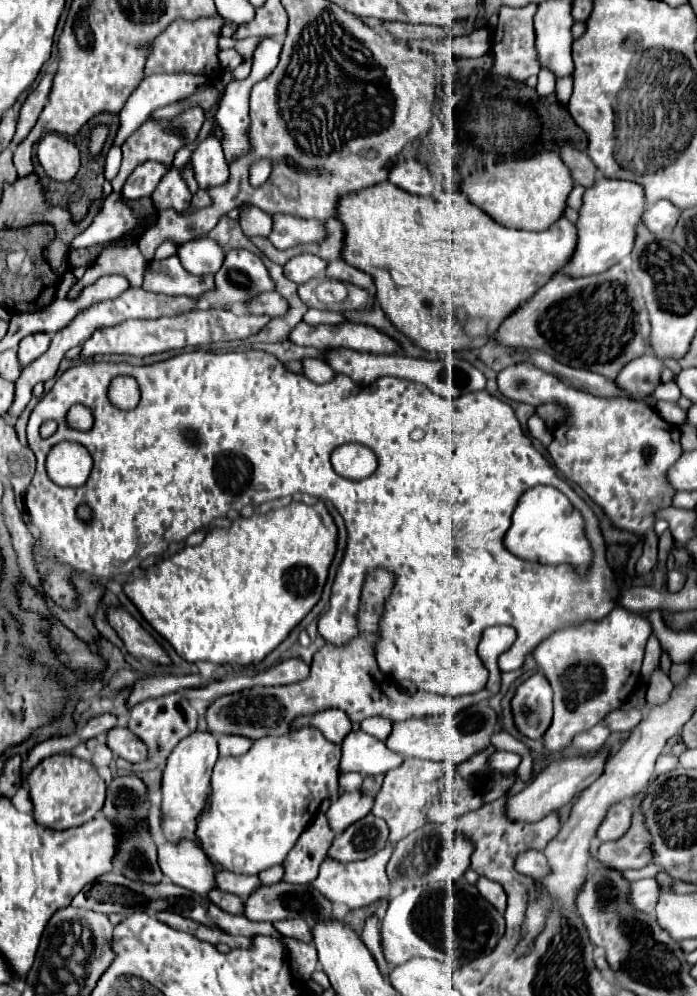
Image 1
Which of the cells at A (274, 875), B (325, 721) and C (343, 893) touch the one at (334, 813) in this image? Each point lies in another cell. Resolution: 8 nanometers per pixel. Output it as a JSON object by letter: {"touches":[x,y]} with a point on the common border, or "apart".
{"A":"apart","B":"apart","C":"apart"}

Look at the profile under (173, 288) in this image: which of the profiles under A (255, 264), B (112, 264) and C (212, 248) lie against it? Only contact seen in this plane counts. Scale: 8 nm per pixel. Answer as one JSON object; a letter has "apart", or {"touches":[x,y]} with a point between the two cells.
{"A":{"touches":[213,288]},"B":{"touches":[143,273]},"C":{"touches":[188,271]}}

